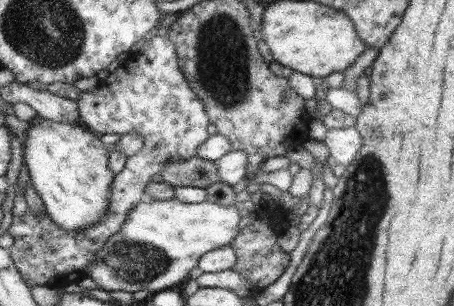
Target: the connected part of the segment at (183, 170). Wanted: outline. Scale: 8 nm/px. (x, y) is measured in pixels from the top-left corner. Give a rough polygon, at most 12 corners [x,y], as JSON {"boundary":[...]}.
{"boundary":[[197,156],[162,167],[162,182],[205,189],[219,181],[215,163]]}

